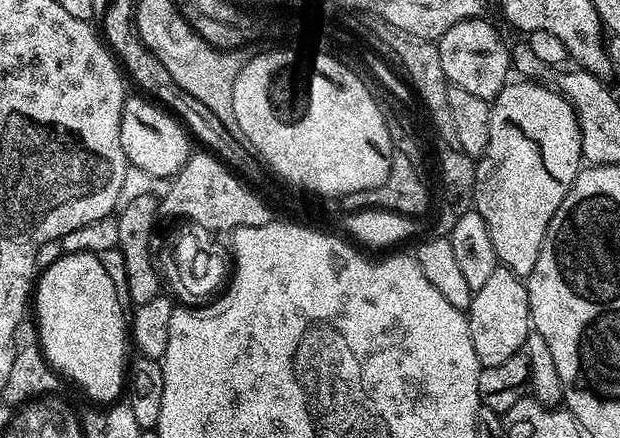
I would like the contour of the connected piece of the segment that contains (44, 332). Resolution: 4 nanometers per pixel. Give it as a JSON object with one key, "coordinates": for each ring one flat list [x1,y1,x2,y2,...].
{"coordinates":[[78,251,63,255,42,268,33,291,33,311,39,314,37,338,48,363,64,380,72,379,89,398,106,405,114,404,125,391,125,372,129,366,129,319,121,309,116,286,105,273,98,254]]}

